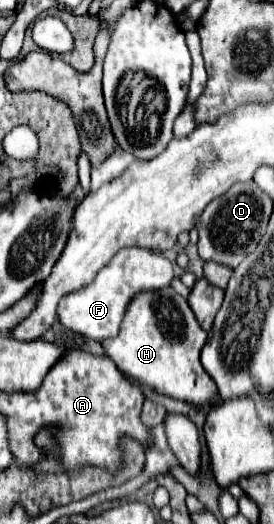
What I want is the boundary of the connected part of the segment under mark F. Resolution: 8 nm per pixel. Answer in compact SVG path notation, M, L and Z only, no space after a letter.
M140 247L122 249L114 255L114 259L110 259L106 267L102 267L102 271L96 275L96 279L88 287L82 287L74 293L66 293L60 299L58 321L74 333L80 333L94 341L104 341L108 337L118 335L118 327L122 323L126 305L136 293L164 289L170 285L172 277L174 277L172 265L162 253L140 249Z

